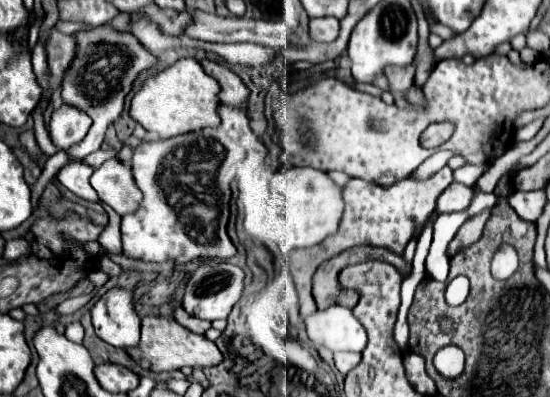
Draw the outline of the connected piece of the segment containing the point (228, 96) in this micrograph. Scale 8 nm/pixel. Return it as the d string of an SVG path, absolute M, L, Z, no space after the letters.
M203 59L201 67L205 69L207 75L211 75L221 85L221 91L217 93L217 97L219 97L221 103L225 103L225 105L237 105L237 107L247 107L249 91L243 85L243 81L229 67L219 65L219 63L211 61L211 59Z

